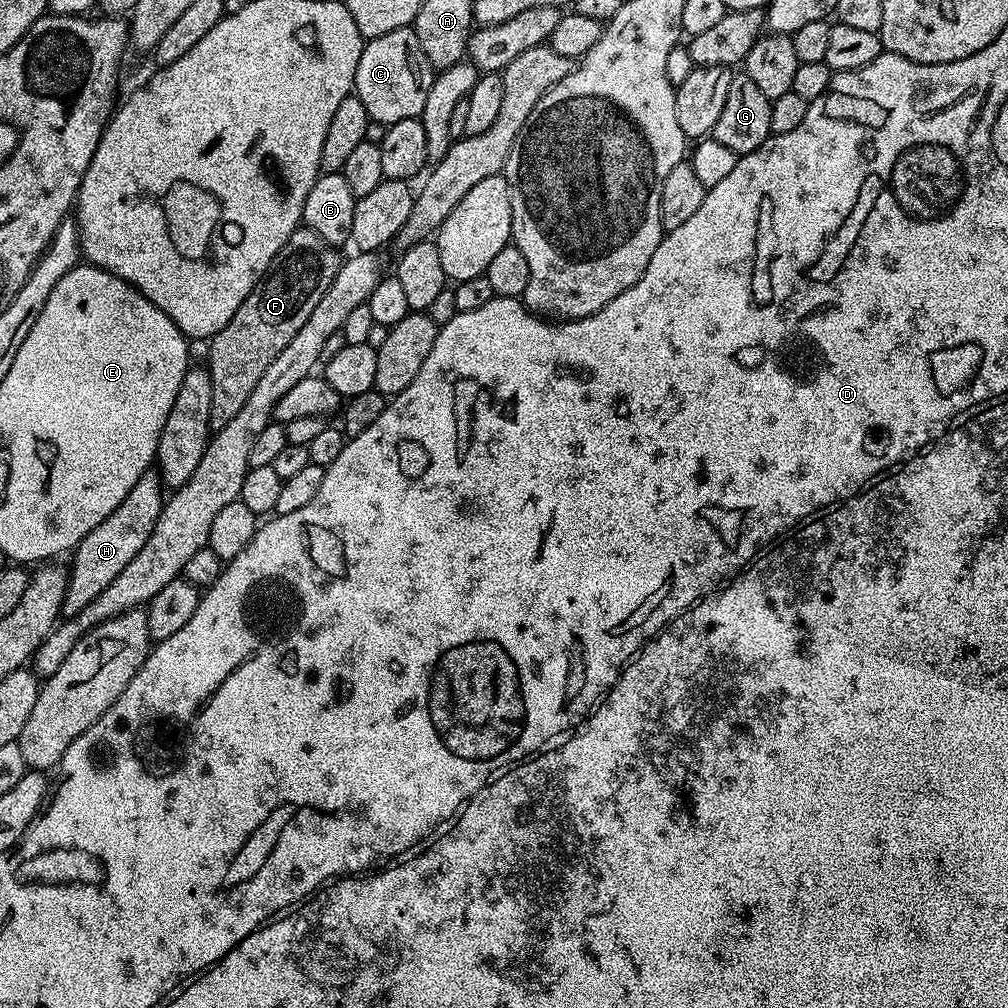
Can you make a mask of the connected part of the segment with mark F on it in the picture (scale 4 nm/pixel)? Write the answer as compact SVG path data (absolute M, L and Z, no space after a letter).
M303 226L293 230L282 250L278 250L270 262L264 277L256 283L242 306L238 306L234 318L222 326L218 335L211 337L206 367L212 383L210 422L213 429L226 426L226 422L231 422L242 411L246 398L250 398L262 374L266 374L266 366L282 354L290 338L302 330L322 294L330 290L330 282L334 282L334 274L338 274L342 263L342 256L336 252L339 251L314 234L314 230Z

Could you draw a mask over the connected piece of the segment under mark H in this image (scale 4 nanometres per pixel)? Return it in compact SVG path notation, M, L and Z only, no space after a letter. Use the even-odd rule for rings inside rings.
M149 470L134 482L134 490L122 498L122 502L111 512L86 538L82 538L71 553L72 564L68 568L68 585L66 586L66 598L62 602L62 613L65 617L77 616L126 566L134 559L134 554L146 546L146 538L154 534L154 526L164 509L166 489L161 481L159 471Z

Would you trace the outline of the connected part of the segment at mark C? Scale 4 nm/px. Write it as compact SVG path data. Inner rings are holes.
M409 26L390 30L390 34L382 34L365 43L362 58L358 58L354 94L362 106L366 106L369 120L389 125L406 118L418 118L422 114L433 79L434 70L418 43L416 29Z

